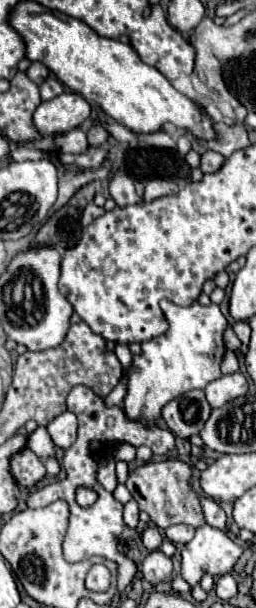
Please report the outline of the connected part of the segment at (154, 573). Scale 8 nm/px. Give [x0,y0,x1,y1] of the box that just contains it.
[141,549,173,585]

